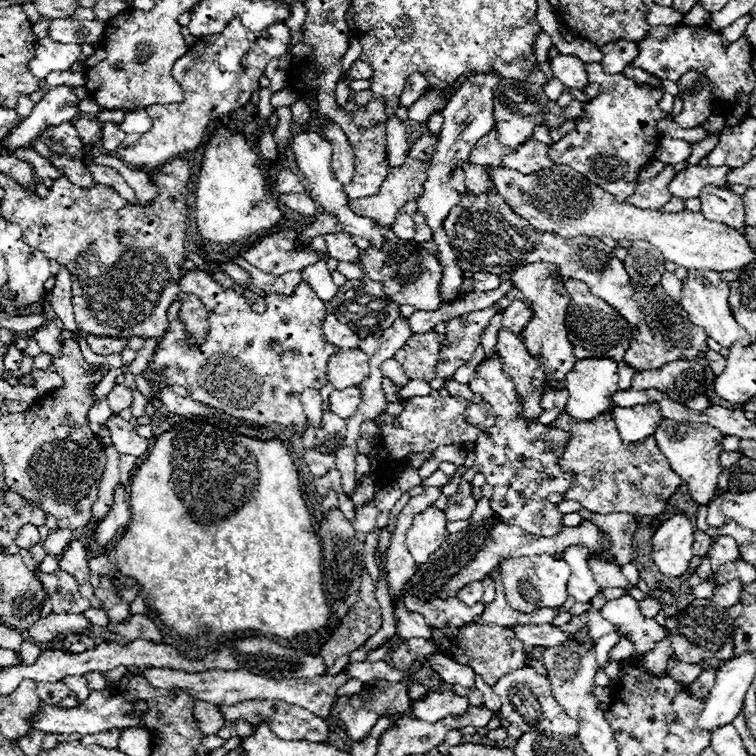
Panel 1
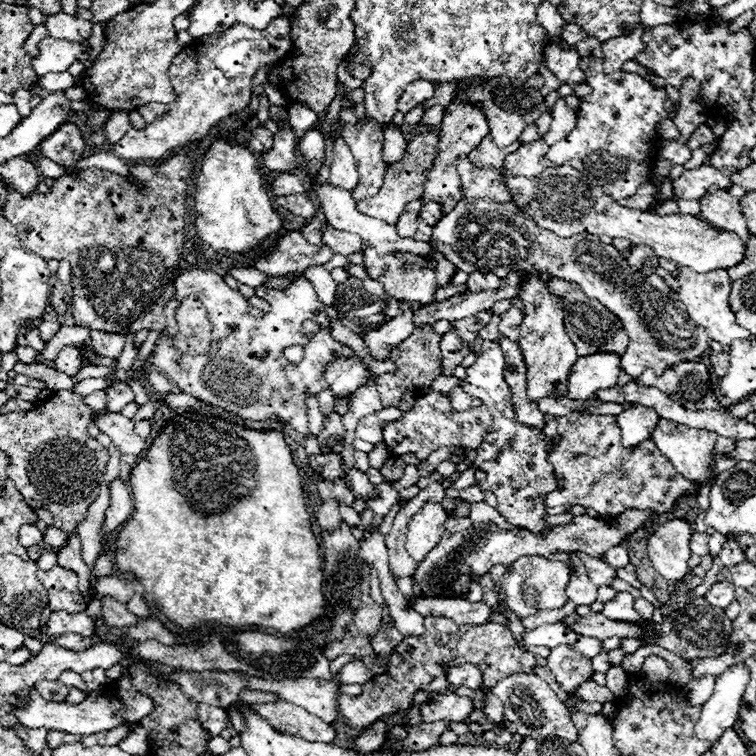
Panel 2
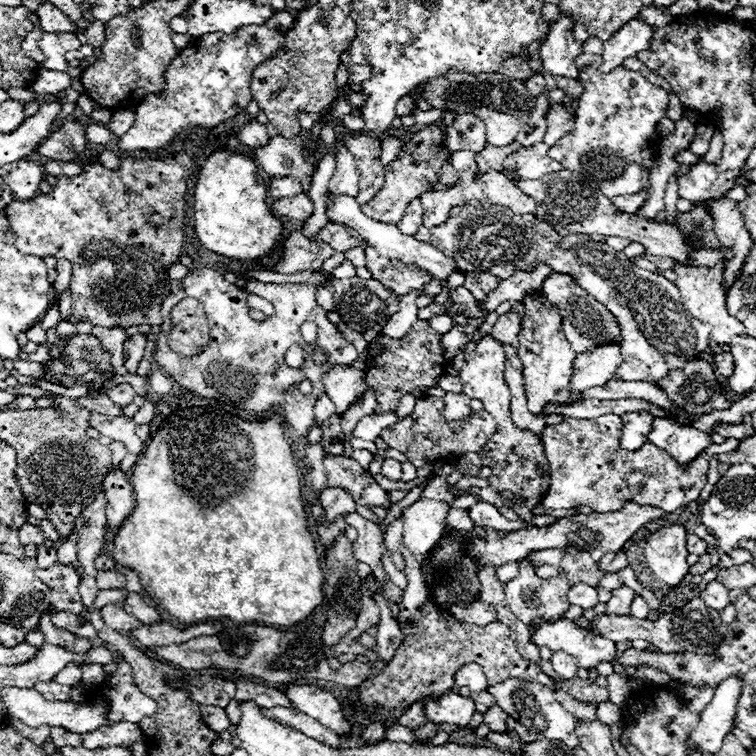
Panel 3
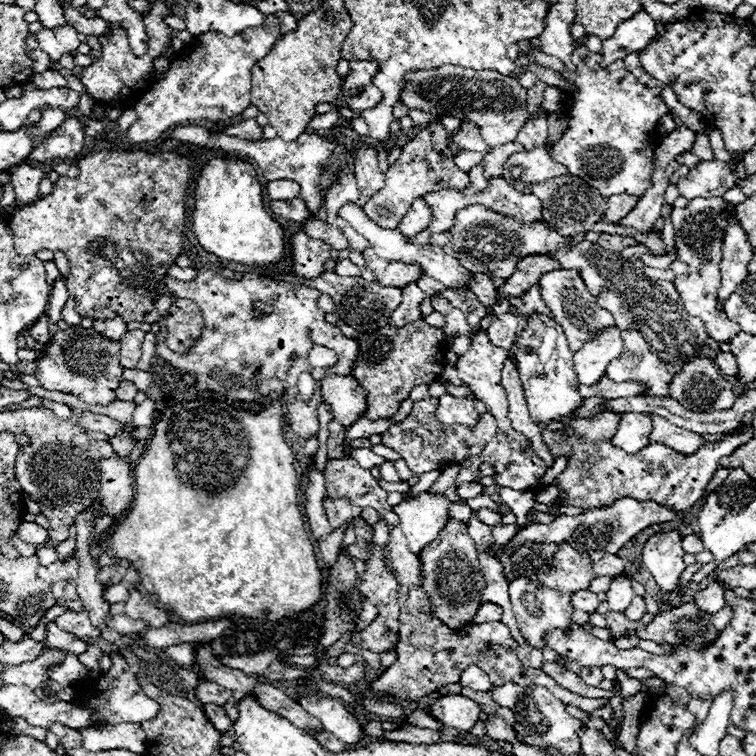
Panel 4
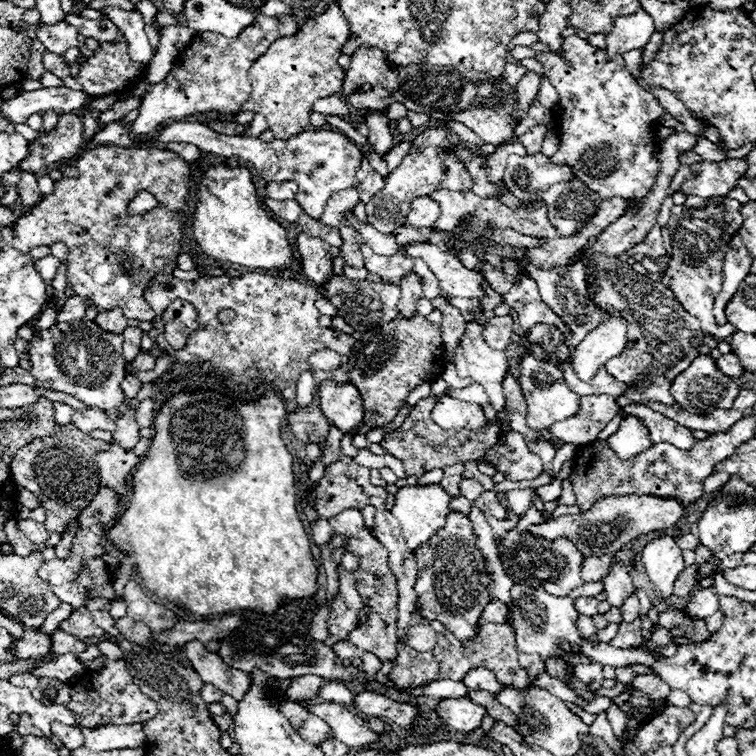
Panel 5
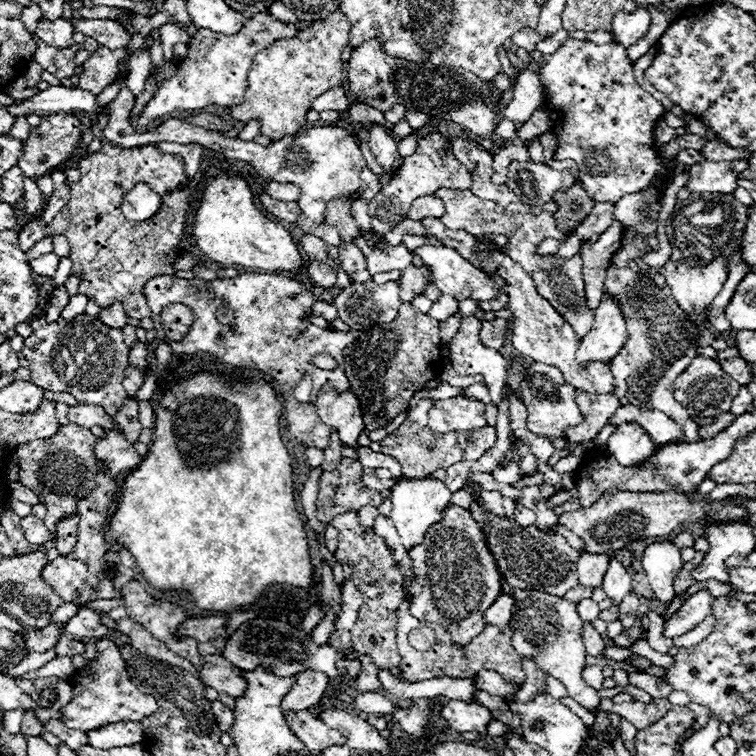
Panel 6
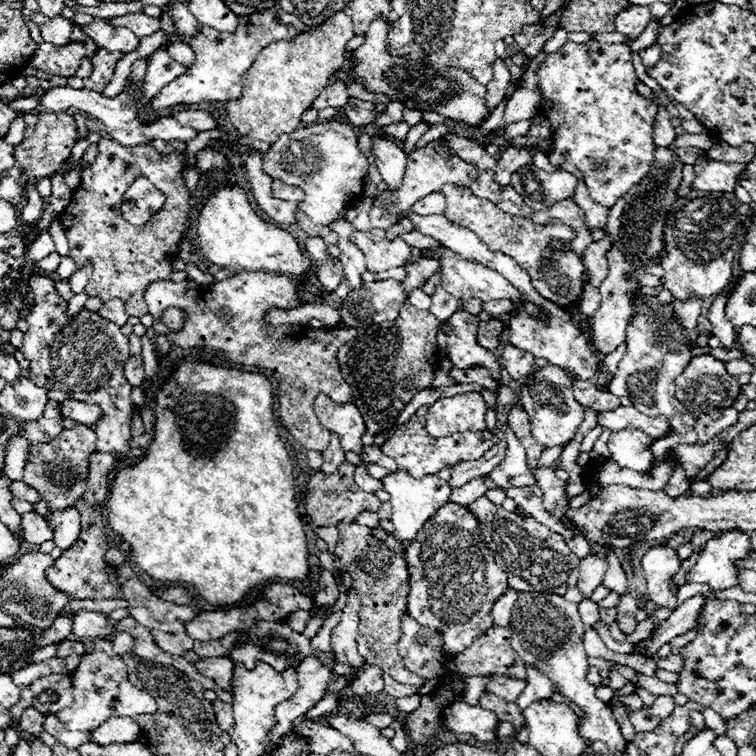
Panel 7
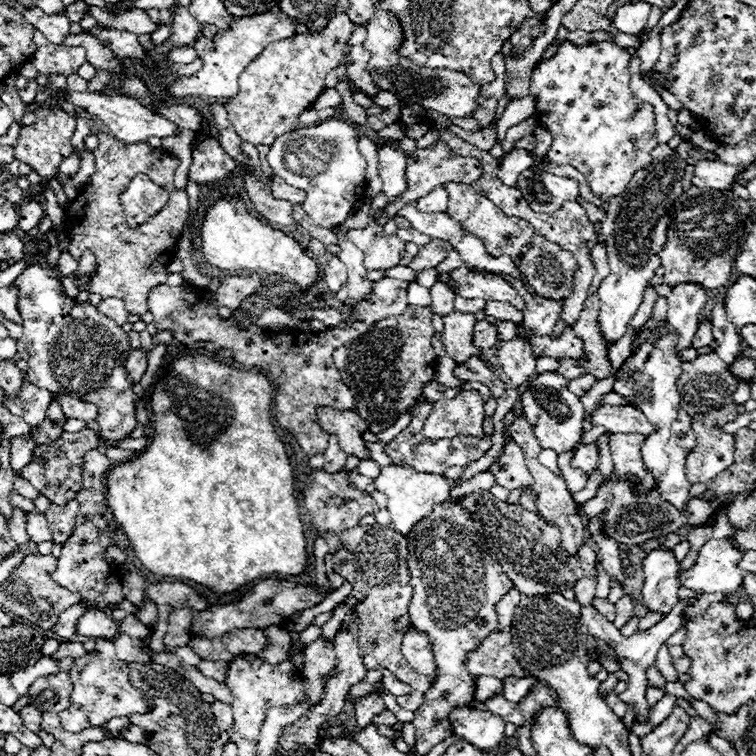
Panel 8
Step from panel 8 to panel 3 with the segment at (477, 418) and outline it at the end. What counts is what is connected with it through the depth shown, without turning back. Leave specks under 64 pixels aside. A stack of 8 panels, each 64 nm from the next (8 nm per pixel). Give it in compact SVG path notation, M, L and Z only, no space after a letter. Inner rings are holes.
M446 394L444 396L444 410L442 410L442 418L444 420L466 420L472 414L470 408L470 398L466 394Z

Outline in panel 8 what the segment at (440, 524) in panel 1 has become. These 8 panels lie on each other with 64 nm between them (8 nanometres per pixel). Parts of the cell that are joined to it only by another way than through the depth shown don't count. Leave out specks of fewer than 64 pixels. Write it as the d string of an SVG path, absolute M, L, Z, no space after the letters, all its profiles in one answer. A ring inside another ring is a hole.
M386 466L386 468L380 468L380 474L374 478L374 486L376 490L384 492L388 496L388 512L390 512L390 518L392 518L392 528L398 530L400 534L408 536L412 526L430 516L432 508L436 504L442 504L446 500L450 500L450 484L444 476L434 476L434 474L426 474L426 472L416 472L414 468L410 466Z

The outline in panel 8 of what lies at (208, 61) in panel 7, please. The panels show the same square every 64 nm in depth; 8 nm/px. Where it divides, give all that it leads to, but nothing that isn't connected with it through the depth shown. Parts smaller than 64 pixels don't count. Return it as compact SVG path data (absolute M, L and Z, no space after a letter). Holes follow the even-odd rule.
M272 8L270 12L264 12L262 16L244 16L236 18L228 30L220 30L210 26L202 28L202 36L192 44L192 48L198 52L198 56L204 60L204 66L182 80L174 80L174 84L168 88L168 96L184 98L184 96L208 96L208 98L232 98L238 94L238 76L244 72L244 68L272 42L292 38L294 32L294 20L284 14L280 8Z

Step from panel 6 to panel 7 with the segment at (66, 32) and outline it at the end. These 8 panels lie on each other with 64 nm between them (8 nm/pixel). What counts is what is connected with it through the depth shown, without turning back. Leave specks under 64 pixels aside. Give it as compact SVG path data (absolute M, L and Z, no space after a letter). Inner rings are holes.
M40 12L30 14L30 20L40 28L44 42L56 44L56 46L66 46L70 42L70 30L72 22L64 16L54 16L54 18L44 18Z

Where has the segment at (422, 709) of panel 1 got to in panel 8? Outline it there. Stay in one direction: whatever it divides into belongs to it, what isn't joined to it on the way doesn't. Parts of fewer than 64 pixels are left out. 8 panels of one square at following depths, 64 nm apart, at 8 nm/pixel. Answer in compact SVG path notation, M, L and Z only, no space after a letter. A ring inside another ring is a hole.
M456 708L450 714L450 724L456 736L476 746L480 752L496 748L504 738L504 722L486 710Z

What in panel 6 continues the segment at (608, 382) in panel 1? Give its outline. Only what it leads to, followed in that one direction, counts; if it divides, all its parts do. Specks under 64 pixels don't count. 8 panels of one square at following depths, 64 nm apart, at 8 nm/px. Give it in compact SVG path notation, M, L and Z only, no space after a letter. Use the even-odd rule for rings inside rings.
M602 294L600 306L594 310L594 324L592 330L582 338L578 360L606 360L616 356L622 346L628 340L626 332L626 316L622 314L620 304L608 296Z

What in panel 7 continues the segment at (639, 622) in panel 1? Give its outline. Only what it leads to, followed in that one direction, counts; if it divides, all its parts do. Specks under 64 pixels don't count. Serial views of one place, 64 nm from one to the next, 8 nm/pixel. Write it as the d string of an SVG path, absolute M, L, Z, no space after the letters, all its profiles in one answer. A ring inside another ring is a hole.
M606 546L606 572L604 572L604 584L610 588L610 590L616 590L618 594L626 594L626 588L628 588L628 580L626 580L626 574L620 566L620 560L616 558L612 546Z

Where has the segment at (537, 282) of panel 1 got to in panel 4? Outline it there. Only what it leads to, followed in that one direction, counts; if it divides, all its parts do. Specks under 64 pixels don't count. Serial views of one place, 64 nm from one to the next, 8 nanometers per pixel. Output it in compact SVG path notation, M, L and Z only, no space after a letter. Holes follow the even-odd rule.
M534 316L526 322L518 338L516 364L518 364L518 372L522 378L532 422L548 424L548 422L566 418L574 414L576 408L582 404L582 398L578 396L574 388L576 374L572 368L572 356L574 352L568 348L566 336L556 320L548 316Z

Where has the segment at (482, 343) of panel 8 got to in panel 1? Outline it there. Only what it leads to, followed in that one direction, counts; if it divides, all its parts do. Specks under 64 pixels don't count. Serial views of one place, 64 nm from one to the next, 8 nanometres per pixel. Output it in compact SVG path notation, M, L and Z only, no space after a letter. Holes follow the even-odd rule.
M514 300L514 302L502 312L502 316L504 316L504 318L502 318L502 328L510 330L510 332L514 332L514 334L520 334L522 328L526 326L526 322L530 320L532 312L530 312L530 308L526 306L526 302Z

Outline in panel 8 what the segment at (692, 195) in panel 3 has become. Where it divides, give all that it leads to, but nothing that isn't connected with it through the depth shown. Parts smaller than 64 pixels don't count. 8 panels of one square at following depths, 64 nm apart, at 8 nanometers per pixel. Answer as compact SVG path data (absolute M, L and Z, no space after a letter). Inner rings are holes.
M700 160L694 168L696 172L692 176L692 184L698 188L714 188L714 190L730 190L732 184L736 182L736 174L742 170L740 166L712 160Z

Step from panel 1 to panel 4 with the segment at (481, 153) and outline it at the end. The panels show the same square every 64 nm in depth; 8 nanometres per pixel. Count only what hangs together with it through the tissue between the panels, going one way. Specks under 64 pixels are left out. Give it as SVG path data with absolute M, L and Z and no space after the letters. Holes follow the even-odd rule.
M510 142L502 148L492 148L488 154L484 154L482 164L486 170L486 178L502 178L502 168L504 168L504 162L508 160L508 156L522 152L522 150L524 148L518 142Z

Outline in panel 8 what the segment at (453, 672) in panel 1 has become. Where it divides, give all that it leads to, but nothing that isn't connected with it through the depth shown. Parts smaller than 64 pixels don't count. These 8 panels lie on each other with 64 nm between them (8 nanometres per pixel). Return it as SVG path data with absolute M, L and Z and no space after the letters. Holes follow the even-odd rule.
M528 676L528 678L522 678L522 680L504 680L504 690L502 690L502 696L514 704L522 702L528 692L534 688L536 684L536 678Z

